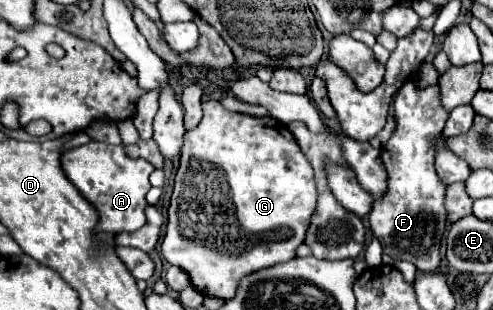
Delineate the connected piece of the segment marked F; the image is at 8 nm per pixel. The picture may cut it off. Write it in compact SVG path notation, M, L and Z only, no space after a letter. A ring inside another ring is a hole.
M406 80L402 88L394 94L392 98L392 108L394 108L394 118L396 118L396 130L382 148L382 162L388 172L388 190L374 202L374 208L368 216L370 228L374 236L380 240L384 254L388 254L394 260L408 260L415 264L420 272L434 272L440 265L440 242L442 234L446 230L446 208L444 208L444 196L446 196L446 186L440 182L436 170L434 170L434 148L430 140L434 140L438 134L442 134L444 124L448 120L448 112L442 110L440 98L438 98L438 86L426 86L418 88L414 80ZM400 248L416 248L416 252L406 252Z

